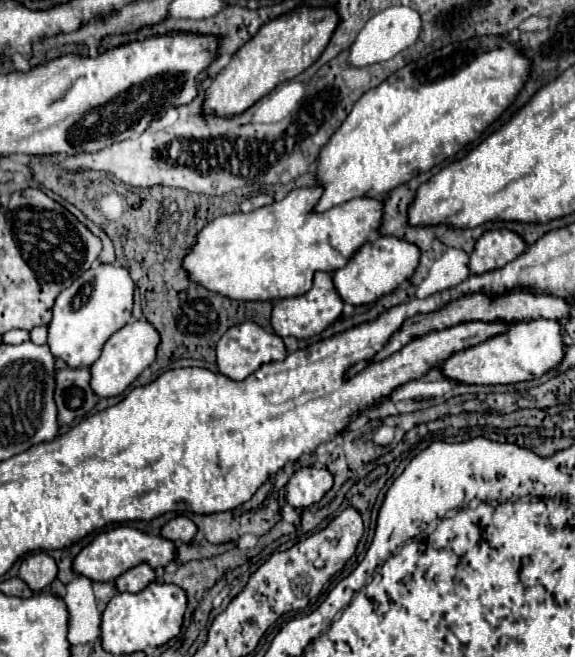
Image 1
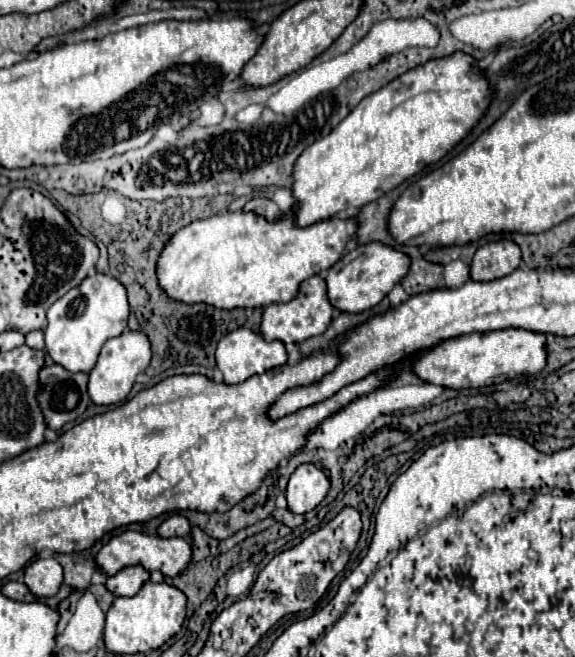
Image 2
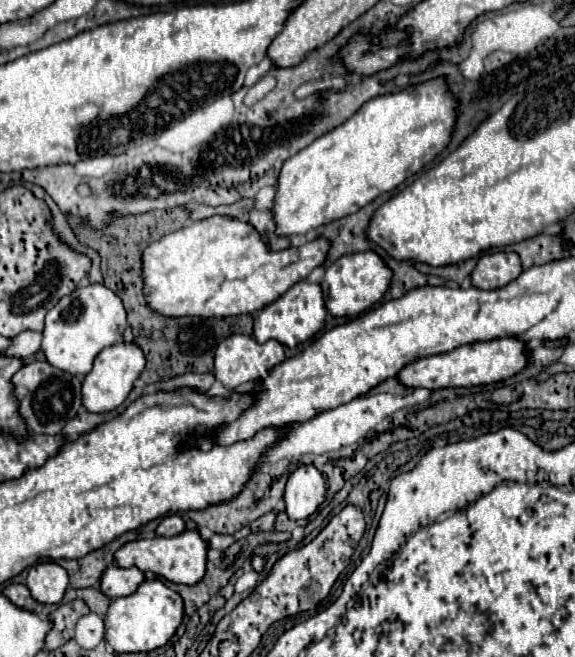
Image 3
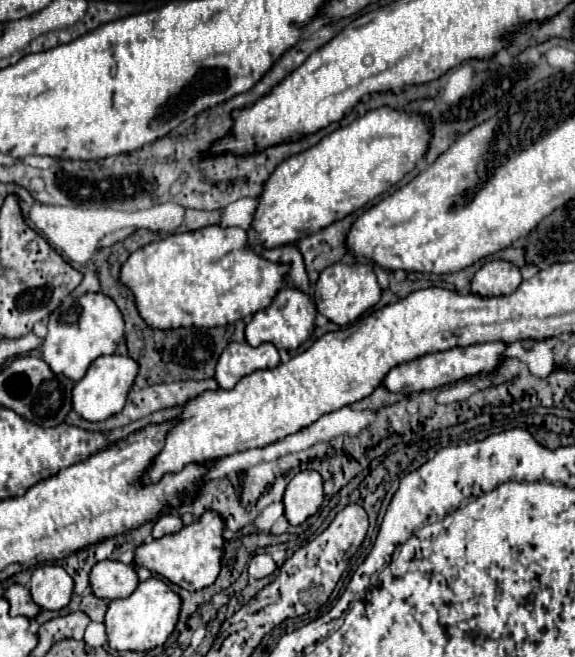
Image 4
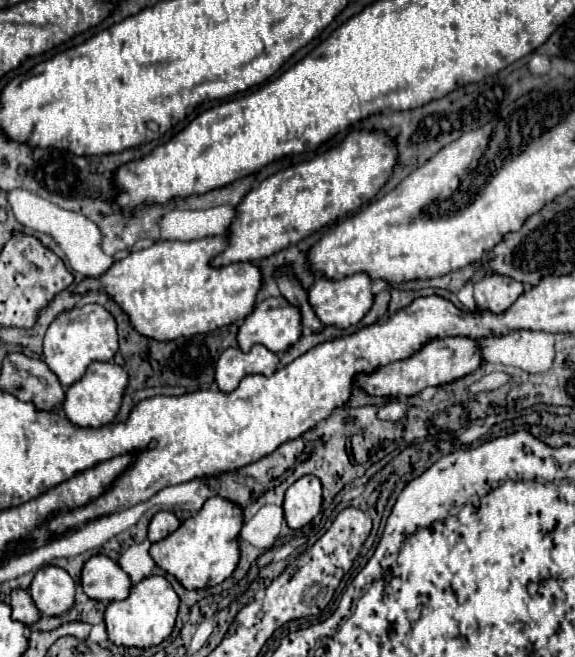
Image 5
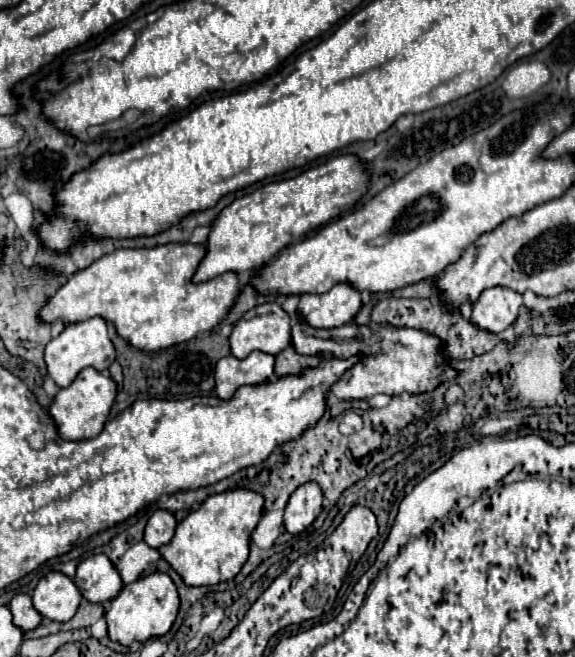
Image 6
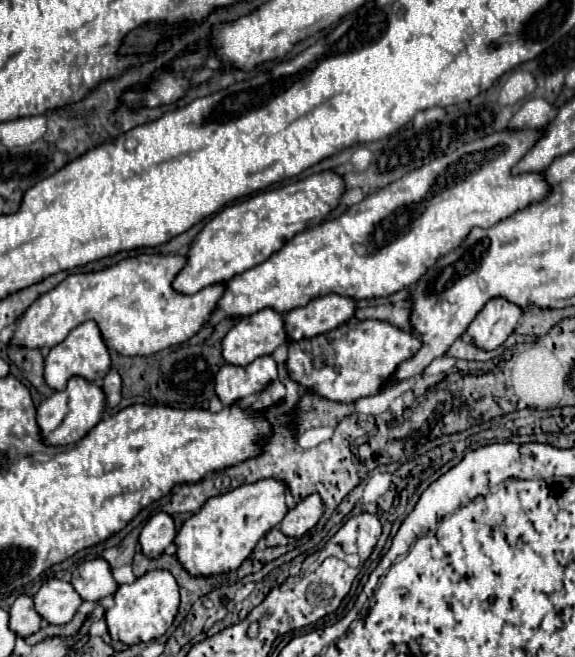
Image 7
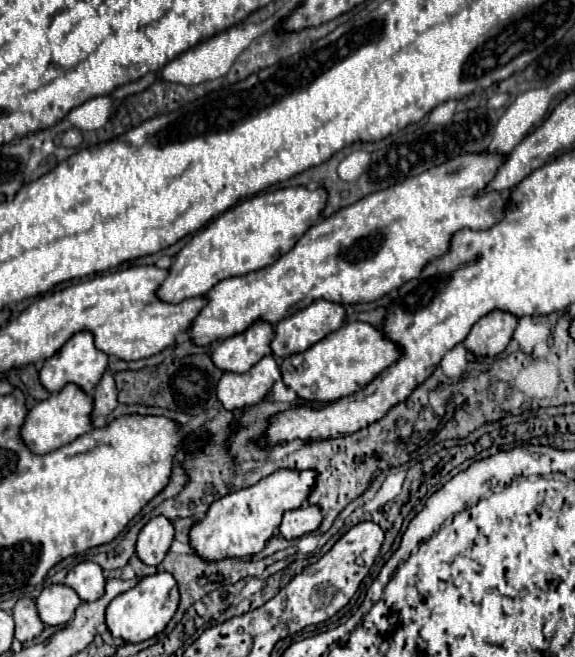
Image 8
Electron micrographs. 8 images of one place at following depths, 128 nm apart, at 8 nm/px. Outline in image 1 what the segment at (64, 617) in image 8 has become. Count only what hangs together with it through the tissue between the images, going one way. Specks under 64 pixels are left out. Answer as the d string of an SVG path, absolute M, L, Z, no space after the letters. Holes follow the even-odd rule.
M38 552L22 560L18 576L30 586L30 590L42 592L56 578L56 572L58 568L56 568L54 558L48 556L46 552Z

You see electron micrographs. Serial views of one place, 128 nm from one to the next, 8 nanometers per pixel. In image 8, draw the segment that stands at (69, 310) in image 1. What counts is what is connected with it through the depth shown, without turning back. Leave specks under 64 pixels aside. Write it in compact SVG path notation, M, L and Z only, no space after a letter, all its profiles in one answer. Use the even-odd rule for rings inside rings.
M82 330L82 332L76 332L54 356L50 356L50 358L44 362L44 366L42 366L42 370L40 370L40 382L42 382L42 386L44 386L48 392L60 392L66 384L74 382L74 384L78 384L86 394L92 396L92 392L94 392L94 388L98 386L102 374L106 372L106 366L108 366L108 356L94 346L94 336L92 336L92 332Z

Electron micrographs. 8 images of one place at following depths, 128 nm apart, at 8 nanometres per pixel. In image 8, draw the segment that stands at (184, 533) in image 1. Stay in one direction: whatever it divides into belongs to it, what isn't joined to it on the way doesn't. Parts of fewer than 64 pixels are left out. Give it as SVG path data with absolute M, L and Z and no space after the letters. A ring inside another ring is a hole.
M156 516L140 530L136 542L136 554L144 564L156 566L164 560L172 540L174 540L174 526L170 524L168 518Z

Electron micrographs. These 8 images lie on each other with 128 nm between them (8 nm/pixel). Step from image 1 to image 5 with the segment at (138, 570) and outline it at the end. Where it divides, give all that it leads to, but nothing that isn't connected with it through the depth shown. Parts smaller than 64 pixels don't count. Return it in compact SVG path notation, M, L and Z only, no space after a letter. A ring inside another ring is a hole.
M98 554L90 558L82 570L82 588L92 600L114 602L128 598L132 580L118 562Z

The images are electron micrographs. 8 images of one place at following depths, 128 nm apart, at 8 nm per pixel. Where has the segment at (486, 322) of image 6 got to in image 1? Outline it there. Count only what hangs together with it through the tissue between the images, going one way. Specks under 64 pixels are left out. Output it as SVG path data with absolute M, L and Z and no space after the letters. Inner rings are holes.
M488 230L484 232L472 254L470 254L470 272L482 274L488 270L502 268L510 260L514 260L518 254L526 250L526 242L512 230Z

